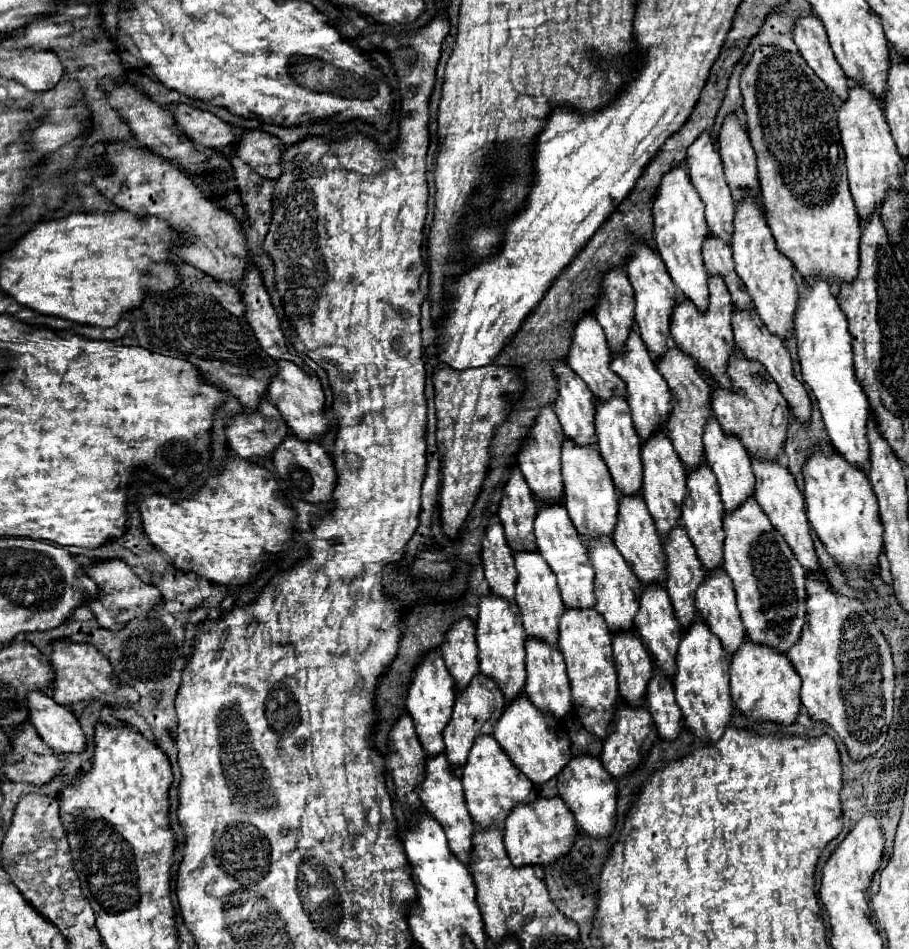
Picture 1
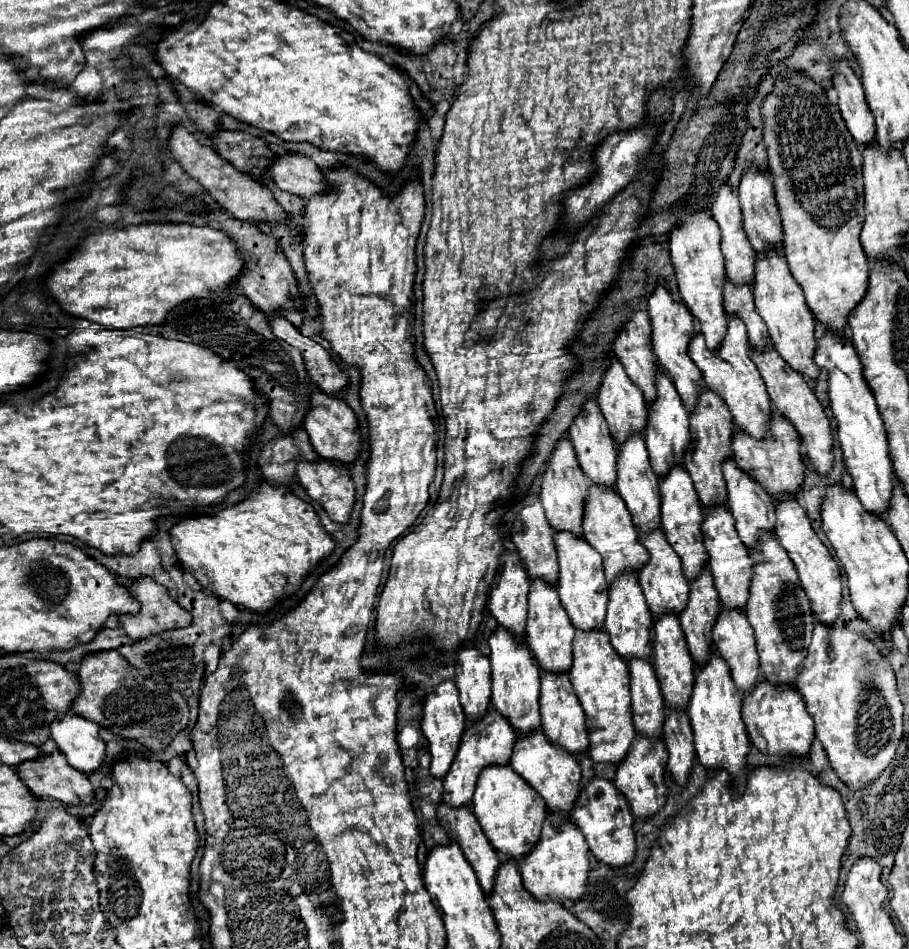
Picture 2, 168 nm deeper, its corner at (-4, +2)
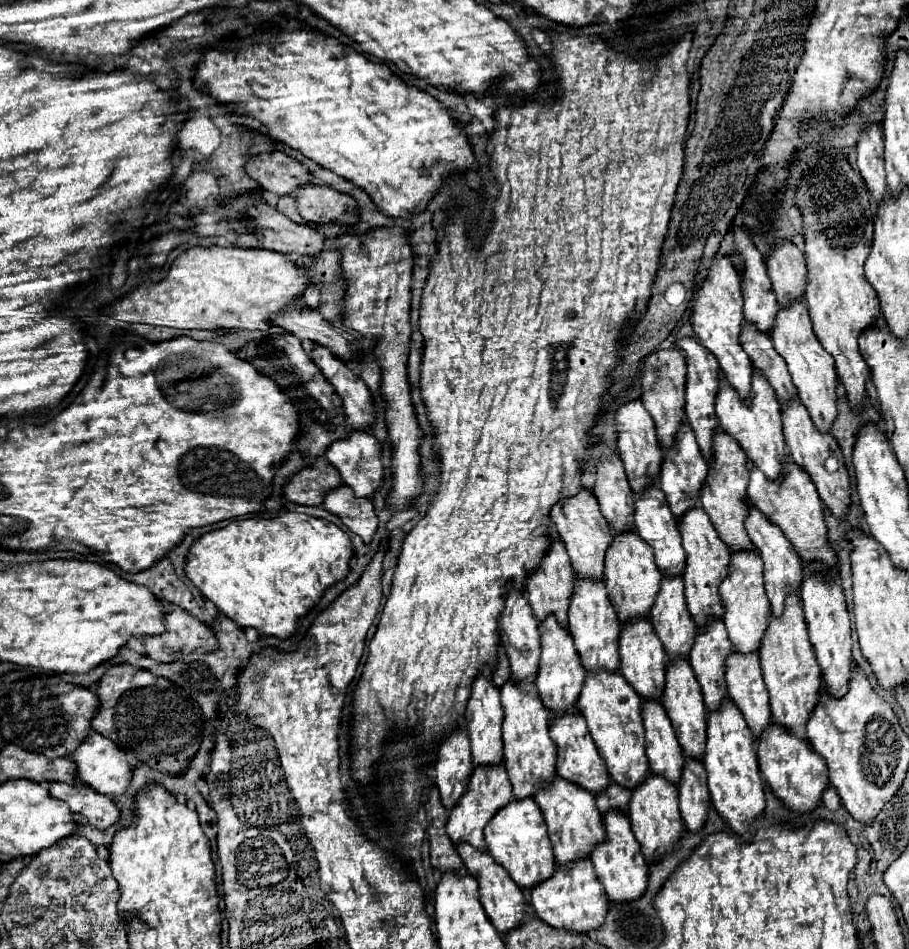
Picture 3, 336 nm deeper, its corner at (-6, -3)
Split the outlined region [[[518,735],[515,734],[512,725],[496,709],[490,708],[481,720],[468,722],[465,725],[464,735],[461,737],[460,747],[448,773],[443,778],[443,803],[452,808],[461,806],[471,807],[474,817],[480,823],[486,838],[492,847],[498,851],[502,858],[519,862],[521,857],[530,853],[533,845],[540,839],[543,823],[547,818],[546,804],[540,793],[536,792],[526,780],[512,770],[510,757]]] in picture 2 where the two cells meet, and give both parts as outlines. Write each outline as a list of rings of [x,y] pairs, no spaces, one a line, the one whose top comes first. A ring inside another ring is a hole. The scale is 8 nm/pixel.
[[[493,708],[481,720],[468,722],[456,757],[453,757],[451,768],[443,778],[443,803],[452,808],[471,807],[481,769],[491,765],[509,765],[517,737],[508,720]]]
[[[491,765],[481,769],[473,792],[471,811],[492,847],[502,858],[515,862],[532,851],[533,845],[540,839],[543,823],[548,816],[540,793],[512,770],[510,765]]]

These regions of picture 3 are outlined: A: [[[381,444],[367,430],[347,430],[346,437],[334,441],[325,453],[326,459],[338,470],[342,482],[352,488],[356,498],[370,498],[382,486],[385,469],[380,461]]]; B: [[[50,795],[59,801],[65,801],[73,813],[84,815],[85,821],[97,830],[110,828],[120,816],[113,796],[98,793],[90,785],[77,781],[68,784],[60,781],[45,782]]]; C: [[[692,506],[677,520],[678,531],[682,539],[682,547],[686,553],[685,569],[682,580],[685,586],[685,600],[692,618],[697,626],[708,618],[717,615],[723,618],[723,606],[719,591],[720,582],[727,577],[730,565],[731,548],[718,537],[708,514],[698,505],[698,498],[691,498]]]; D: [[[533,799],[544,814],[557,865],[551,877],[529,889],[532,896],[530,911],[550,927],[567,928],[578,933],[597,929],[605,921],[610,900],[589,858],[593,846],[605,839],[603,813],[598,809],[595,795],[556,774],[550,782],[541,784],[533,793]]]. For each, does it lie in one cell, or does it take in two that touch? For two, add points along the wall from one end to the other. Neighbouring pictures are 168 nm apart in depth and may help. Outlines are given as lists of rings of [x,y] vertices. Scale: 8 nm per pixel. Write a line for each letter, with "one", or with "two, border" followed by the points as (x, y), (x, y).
A: one
B: one
C: one
D: two, border (588, 857), (580, 855), (564, 864), (557, 864)

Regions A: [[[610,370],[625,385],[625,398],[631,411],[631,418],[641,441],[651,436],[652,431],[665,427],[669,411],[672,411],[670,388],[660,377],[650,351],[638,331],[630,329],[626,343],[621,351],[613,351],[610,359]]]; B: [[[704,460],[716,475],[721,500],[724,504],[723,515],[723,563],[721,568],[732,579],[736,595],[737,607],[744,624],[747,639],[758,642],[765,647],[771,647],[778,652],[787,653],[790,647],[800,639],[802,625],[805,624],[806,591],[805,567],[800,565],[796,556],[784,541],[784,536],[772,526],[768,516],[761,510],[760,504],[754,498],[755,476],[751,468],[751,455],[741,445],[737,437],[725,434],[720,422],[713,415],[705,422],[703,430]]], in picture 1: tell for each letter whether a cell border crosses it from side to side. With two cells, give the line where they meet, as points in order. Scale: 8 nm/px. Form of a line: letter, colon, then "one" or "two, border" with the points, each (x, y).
A: one
B: two, border (753, 495), (748, 496), (734, 508), (726, 510)

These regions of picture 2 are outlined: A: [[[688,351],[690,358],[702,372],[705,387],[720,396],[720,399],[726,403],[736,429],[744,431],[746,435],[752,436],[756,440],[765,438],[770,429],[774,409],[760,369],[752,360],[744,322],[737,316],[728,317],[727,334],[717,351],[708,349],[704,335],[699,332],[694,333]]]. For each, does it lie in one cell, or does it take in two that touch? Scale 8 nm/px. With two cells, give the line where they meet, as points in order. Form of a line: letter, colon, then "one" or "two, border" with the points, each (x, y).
A: one

